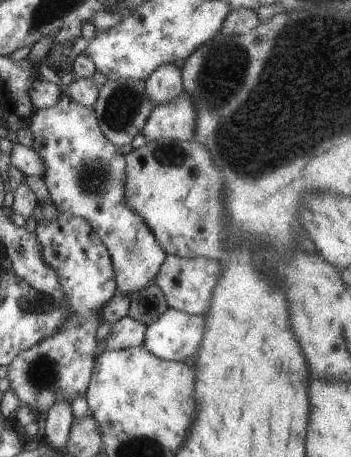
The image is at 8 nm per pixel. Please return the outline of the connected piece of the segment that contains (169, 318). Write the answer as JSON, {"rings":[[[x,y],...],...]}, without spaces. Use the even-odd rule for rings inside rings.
{"rings":[[[169,308],[147,327],[144,346],[162,360],[191,362],[204,333],[204,317]]]}

